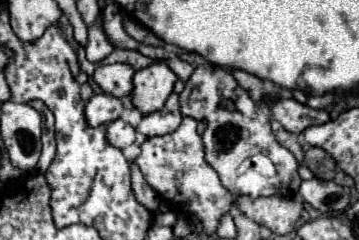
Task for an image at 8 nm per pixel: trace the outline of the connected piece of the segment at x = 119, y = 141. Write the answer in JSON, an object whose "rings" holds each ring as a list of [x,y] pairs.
{"rings":[[[118,118],[118,120],[114,120],[114,122],[108,124],[106,138],[108,138],[108,142],[112,146],[124,148],[124,146],[128,146],[128,144],[132,144],[136,140],[136,130],[128,122],[124,122],[122,118]]]}

